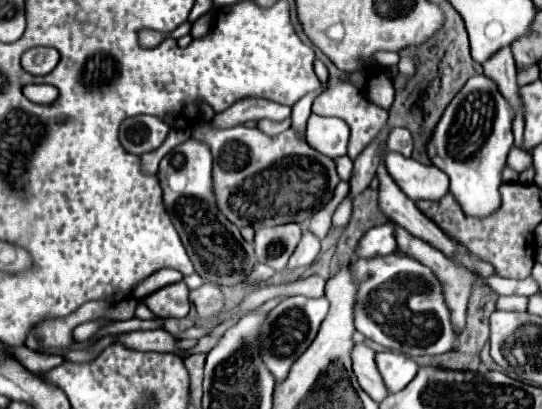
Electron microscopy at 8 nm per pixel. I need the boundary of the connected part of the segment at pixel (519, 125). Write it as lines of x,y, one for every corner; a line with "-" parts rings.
510,47
500,49
500,53
496,53
494,57
490,57
490,61
482,63
484,67
484,75
490,77
500,93
508,99
508,103
516,109
516,119
514,119
514,141
516,147
522,147
522,131
524,131
524,119
522,119
522,103
520,103
520,95
518,95
518,83
516,83
516,63
512,57

